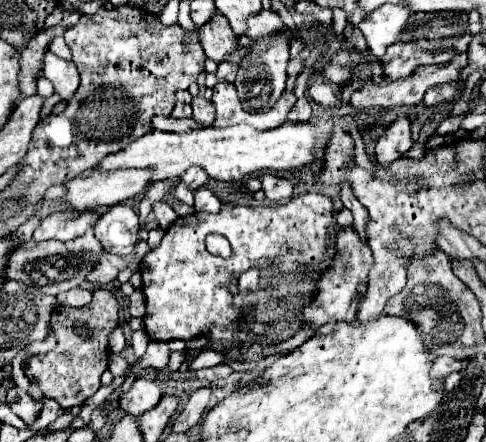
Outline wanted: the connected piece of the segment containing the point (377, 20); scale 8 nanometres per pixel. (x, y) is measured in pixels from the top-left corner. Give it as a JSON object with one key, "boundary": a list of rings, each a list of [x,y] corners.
{"boundary":[[[384,4],[370,12],[364,22],[360,22],[360,30],[368,42],[370,52],[376,58],[382,58],[386,48],[398,42],[408,18],[414,12],[404,4]]]}

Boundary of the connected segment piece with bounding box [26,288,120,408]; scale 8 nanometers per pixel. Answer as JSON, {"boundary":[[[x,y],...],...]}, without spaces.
{"boundary":[[[96,288],[94,300],[82,308],[58,306],[52,312],[52,330],[58,342],[50,352],[32,356],[26,372],[30,372],[30,378],[46,398],[54,398],[62,408],[80,406],[100,388],[100,376],[108,368],[108,338],[118,326],[120,304],[112,290]]]}

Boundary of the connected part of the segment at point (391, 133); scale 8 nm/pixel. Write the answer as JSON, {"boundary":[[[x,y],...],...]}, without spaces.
{"boundary":[[[398,114],[398,118],[388,124],[386,132],[376,142],[376,160],[380,164],[388,166],[392,160],[400,158],[410,150],[410,146],[414,144],[412,136],[404,134],[410,134],[410,118],[406,114]]]}

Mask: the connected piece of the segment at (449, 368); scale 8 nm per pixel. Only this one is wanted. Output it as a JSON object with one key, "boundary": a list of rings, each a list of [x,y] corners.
{"boundary":[[[440,356],[434,360],[434,366],[432,366],[432,372],[430,376],[438,378],[438,376],[448,376],[452,372],[458,372],[466,368],[468,361],[463,360],[454,360],[450,356]]]}

